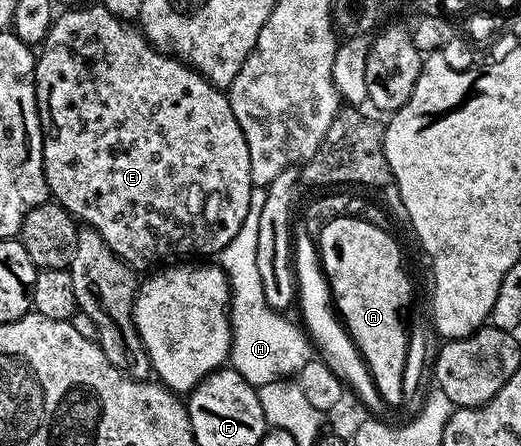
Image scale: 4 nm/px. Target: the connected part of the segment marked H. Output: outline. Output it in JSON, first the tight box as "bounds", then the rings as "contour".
{"bounds":[217,188,313,387],"contour":[[[252,188],[249,215],[245,215],[241,231],[233,235],[231,242],[217,257],[218,264],[227,272],[227,282],[231,285],[229,365],[256,387],[298,375],[301,367],[305,367],[305,363],[313,357],[313,345],[308,334],[298,324],[295,326],[280,310],[269,307],[265,299],[265,287],[261,285],[261,274],[257,272],[257,223],[261,223],[261,206],[264,203],[264,190]]]}

